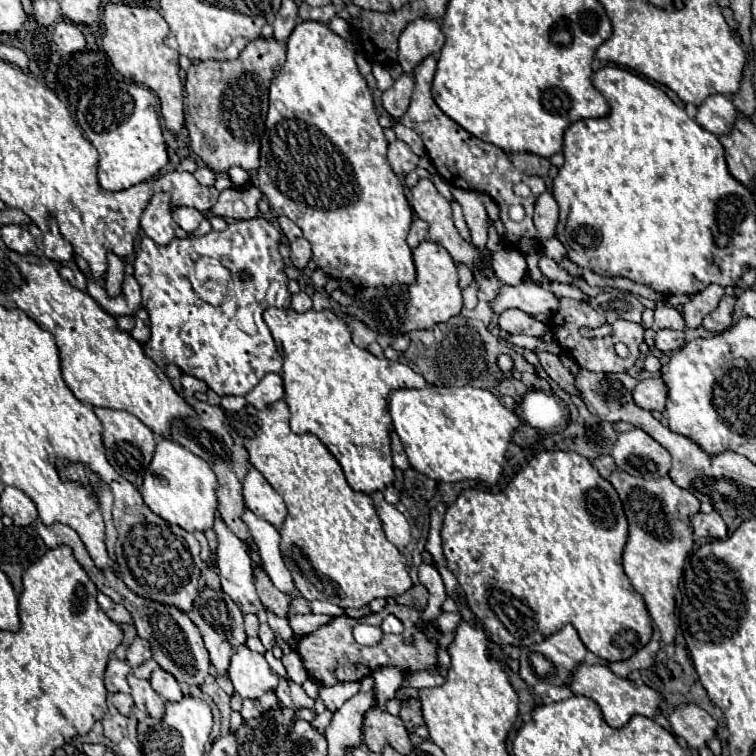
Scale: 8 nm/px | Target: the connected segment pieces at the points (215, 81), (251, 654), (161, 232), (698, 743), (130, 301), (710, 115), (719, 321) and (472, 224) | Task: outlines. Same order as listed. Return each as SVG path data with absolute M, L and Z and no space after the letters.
M257 37L245 45L241 55L235 61L203 61L199 65L191 65L187 69L185 79L185 95L187 95L187 111L185 111L185 127L189 129L189 147L197 153L207 167L213 171L227 171L229 167L243 167L245 171L259 167L259 141L265 131L267 103L269 103L269 83L275 75L275 69L285 63L285 43L275 37Z
M241 645L231 657L229 679L243 699L257 699L265 691L273 691L277 687L279 675L271 671L265 655Z
M159 191L149 199L141 215L141 229L157 245L167 245L175 237L173 227L175 221L171 217L171 195L167 191Z
M695 703L673 707L669 715L669 723L671 723L671 731L677 737L685 739L687 745L695 749L705 747L717 729L717 721Z
M125 275L121 293L117 297L109 297L107 291L103 287L99 287L99 285L91 285L91 297L113 317L133 315L141 305L139 283L135 281L133 275Z
M709 95L699 107L697 107L697 117L695 121L711 131L713 135L721 135L721 133L729 133L733 129L733 121L737 117L737 109L731 101L731 97L727 95Z
M725 295L725 297L719 301L717 309L703 319L703 327L709 329L709 331L713 331L713 333L719 333L719 331L729 329L731 323L733 323L733 319L731 319L731 315L733 315L733 305L735 305L735 297Z
M453 187L451 193L463 207L463 215L465 215L465 221L467 221L467 227L471 233L471 241L477 247L485 247L485 243L487 243L487 213L485 213L485 207L479 201L477 193L457 189L457 187Z

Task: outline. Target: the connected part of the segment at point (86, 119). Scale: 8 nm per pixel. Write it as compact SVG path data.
M109 81L103 87L89 89L77 105L77 123L99 151L99 185L107 191L129 189L149 181L167 165L167 145L159 125L159 97L137 83Z

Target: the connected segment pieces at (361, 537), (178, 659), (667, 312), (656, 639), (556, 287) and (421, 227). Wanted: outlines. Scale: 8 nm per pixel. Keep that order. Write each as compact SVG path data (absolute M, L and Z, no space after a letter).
M277 401L263 411L255 409L253 405L245 405L241 411L231 413L229 427L231 435L237 437L237 441L241 441L249 451L249 463L263 473L263 477L287 505L287 517L279 529L281 555L305 599L329 601L343 609L359 609L369 605L373 599L397 597L411 589L413 583L405 565L401 563L401 553L387 541L371 497L367 493L353 491L347 485L341 465L315 435L297 435L289 429L289 409L283 401Z
M37 523L35 531L45 541L47 547L69 545L73 549L75 559L89 573L89 577L97 585L97 589L103 595L111 597L115 603L123 605L131 613L131 617L135 621L135 627L137 627L137 635L149 641L151 651L153 651L153 659L159 663L159 667L169 671L179 683L185 683L185 685L201 685L203 683L203 679L209 675L209 653L205 651L201 631L189 619L189 615L185 615L185 611L177 611L177 607L169 607L169 605L163 605L163 603L153 603L151 599L141 599L141 595L133 595L133 591L129 591L129 587L125 587L123 579L117 577L111 569L99 571L93 563L93 559L89 557L83 541L79 539L79 535L71 527L61 525L61 523L53 523L53 525Z
M659 305L655 309L655 321L653 321L653 331L659 331L659 329L679 329L683 331L685 329L685 321L681 317L681 313L671 307L671 305Z
M657 627L653 629L653 637L647 643L647 647L643 647L641 651L637 651L631 659L627 659L627 667L633 669L647 669L653 665L653 657L657 655L657 651L661 649L661 633L657 631Z
M543 279L543 283L541 283L545 289L549 289L549 291L553 291L557 297L569 297L569 299L577 299L577 301L583 301L583 299L587 299L587 295L579 289L579 287L575 287L575 285L561 285L561 283L547 283L547 279Z
M415 219L413 225L411 225L411 231L409 231L409 235L407 235L407 245L409 245L411 249L415 249L425 237L427 237L427 223L421 221L421 219Z

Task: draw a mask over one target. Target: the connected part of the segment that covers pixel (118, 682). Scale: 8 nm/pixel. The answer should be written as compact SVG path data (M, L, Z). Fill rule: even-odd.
M111 655L111 661L105 671L105 687L111 693L129 693L131 687L127 685L127 675L131 673L131 667L125 661L119 661L115 655Z

